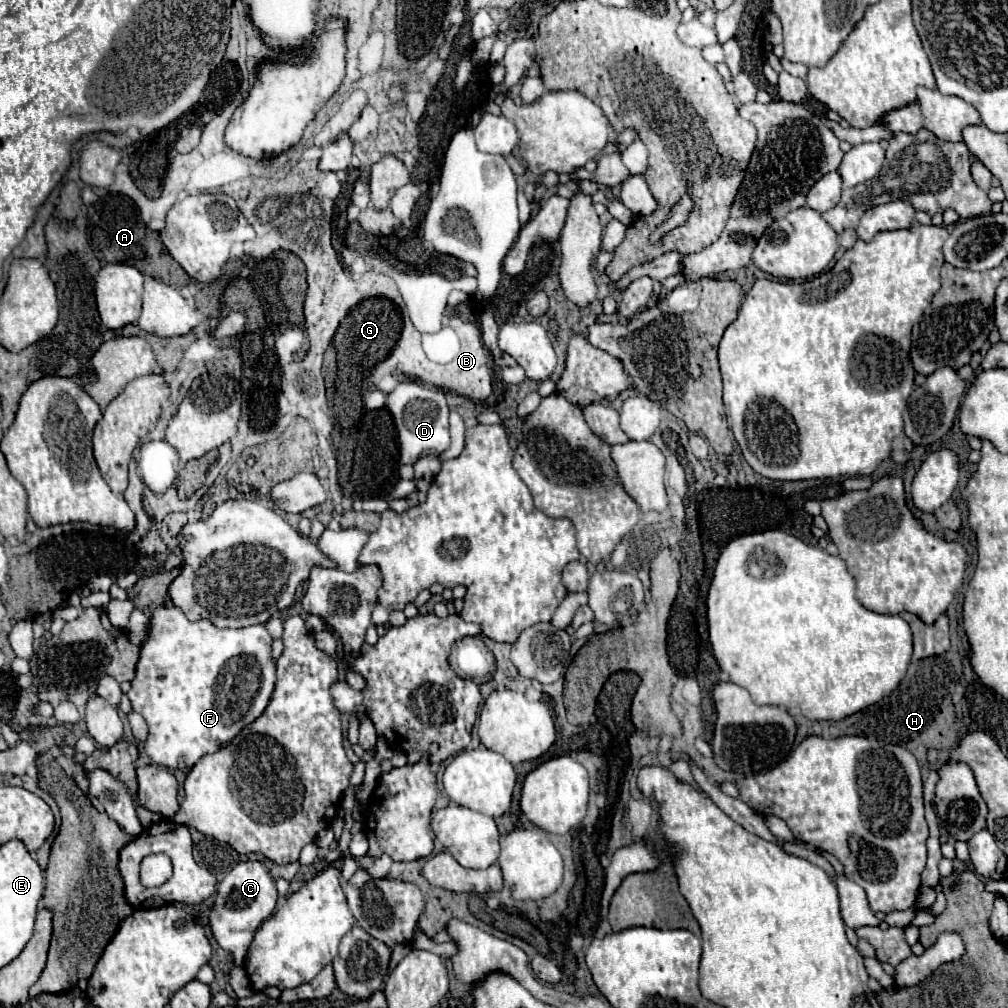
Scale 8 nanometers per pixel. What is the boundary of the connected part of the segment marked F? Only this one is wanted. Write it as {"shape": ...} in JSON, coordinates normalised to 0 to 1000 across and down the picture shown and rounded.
{"shape":[[[163,598],[161,602],[157,602],[151,612],[149,612],[149,624],[147,624],[147,632],[139,642],[139,652],[135,658],[135,674],[131,676],[131,684],[127,686],[127,693],[131,697],[131,703],[135,707],[139,707],[143,711],[143,715],[147,717],[147,731],[143,735],[143,745],[145,749],[157,757],[163,759],[167,763],[179,763],[179,765],[188,765],[202,749],[214,747],[216,743],[224,741],[244,719],[248,719],[250,715],[254,715],[264,699],[268,697],[268,691],[272,688],[272,676],[274,676],[274,656],[270,652],[270,630],[266,628],[264,620],[248,620],[248,622],[240,622],[240,624],[214,624],[208,616],[200,614],[200,616],[187,616],[185,610],[171,598]]]}

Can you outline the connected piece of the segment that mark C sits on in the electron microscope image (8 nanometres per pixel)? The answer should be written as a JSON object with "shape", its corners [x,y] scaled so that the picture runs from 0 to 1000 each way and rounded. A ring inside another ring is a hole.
{"shape":[[[244,854],[236,856],[216,878],[214,894],[208,906],[208,920],[216,934],[216,938],[234,949],[234,957],[242,955],[242,949],[246,945],[246,939],[252,932],[254,922],[258,916],[270,908],[274,900],[274,876],[270,868],[264,864],[264,860],[256,854]]]}

